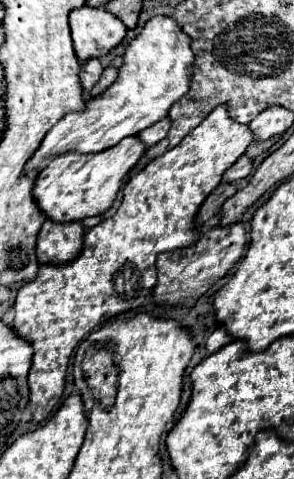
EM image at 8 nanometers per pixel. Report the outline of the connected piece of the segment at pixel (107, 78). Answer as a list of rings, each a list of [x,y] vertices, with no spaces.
[[[113,65],[105,67],[105,71],[103,71],[103,75],[101,75],[101,79],[99,79],[99,85],[95,85],[95,87],[91,89],[91,95],[95,97],[95,95],[103,93],[103,91],[105,91],[113,81],[115,81],[117,73],[119,73],[119,69],[117,69],[117,67],[113,67]]]

